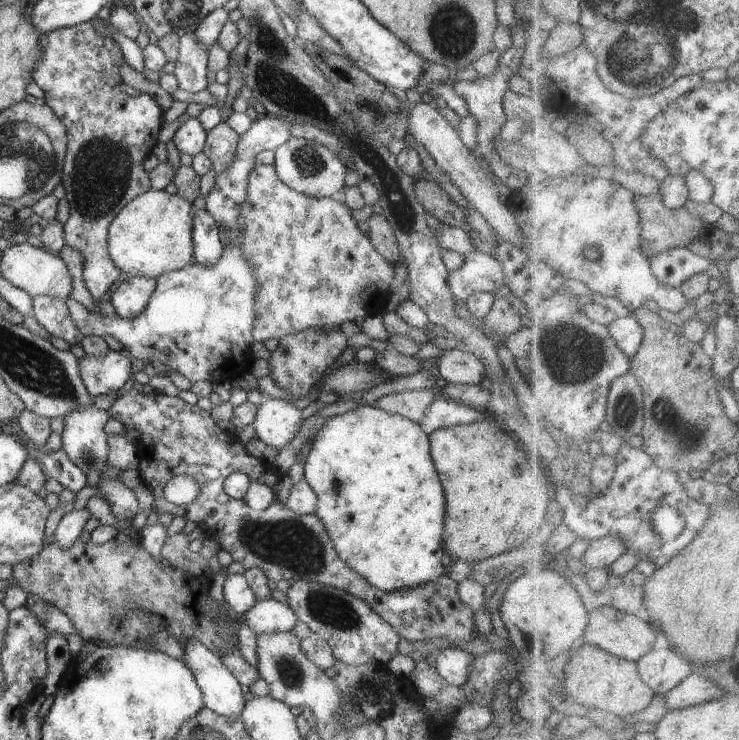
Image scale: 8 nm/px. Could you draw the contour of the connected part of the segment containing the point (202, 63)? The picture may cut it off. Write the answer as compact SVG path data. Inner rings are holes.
M193 34L180 37L179 55L173 75L179 82L179 88L186 92L200 92L207 88L208 49L205 49Z

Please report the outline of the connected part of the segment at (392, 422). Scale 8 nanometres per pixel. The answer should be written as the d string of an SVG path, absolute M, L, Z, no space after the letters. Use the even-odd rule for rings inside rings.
M360 405L326 420L312 441L303 475L316 493L316 516L326 527L337 555L384 592L420 586L444 574L444 492L432 462L428 432L409 418Z

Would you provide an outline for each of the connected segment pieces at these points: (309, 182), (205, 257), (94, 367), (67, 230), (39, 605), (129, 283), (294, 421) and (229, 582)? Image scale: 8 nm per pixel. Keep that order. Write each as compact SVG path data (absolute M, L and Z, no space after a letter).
M292 136L288 142L277 146L274 151L273 165L278 178L297 193L321 199L332 196L334 192L340 192L345 185L344 178L347 176L346 172L349 168L337 154L321 144Z
M194 208L193 216L193 241L194 262L214 266L223 253L220 241L217 220L206 210Z
M124 348L120 352L111 350L101 360L84 355L79 359L79 373L87 392L95 398L98 394L119 391L132 377L131 362Z
M89 22L42 35L39 44L43 49L43 55L33 68L33 83L43 90L43 102L64 122L68 130L60 182L65 188L65 198L70 204L70 216L63 225L65 240L66 244L84 256L83 277L86 288L94 300L101 299L118 280L121 272L108 252L109 226L130 199L151 188L143 160L153 153L154 147L163 138L164 110L156 103L154 97L137 91L122 81L119 65L125 58L121 48L112 37L104 36Z
M28 595L27 602L24 606L34 612L40 622L43 624L47 636L51 632L59 632L63 635L76 633L73 622L70 617L52 606L48 606L42 598L36 595Z
M146 277L124 278L111 294L110 302L121 319L133 319L148 304L157 285L157 279Z
M269 398L257 407L253 422L262 443L281 450L300 432L302 411L282 399Z
M238 573L228 574L222 590L226 608L236 617L248 612L258 602L247 580Z

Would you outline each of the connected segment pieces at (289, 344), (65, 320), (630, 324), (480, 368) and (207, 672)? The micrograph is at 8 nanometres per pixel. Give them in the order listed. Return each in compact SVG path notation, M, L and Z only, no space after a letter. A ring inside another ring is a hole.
M312 327L300 332L287 334L279 339L279 345L271 351L271 382L292 394L294 399L304 397L317 385L326 370L346 350L346 334L339 330L325 333L321 327Z
M40 295L32 299L31 314L52 337L62 338L70 344L80 344L82 336L72 320L66 301Z
M636 315L618 317L609 327L620 348L634 358L640 352L646 337L644 325Z
M450 349L442 352L437 360L438 372L448 383L478 385L488 378L485 366L467 349Z
M182 639L187 640L187 645L183 646L184 652L184 662L186 666L190 668L195 676L196 682L200 687L203 694L203 706L208 707L210 710L217 712L219 715L224 715L225 717L230 717L232 719L239 719L241 715L245 700L248 696L247 690L239 683L239 680L228 670L224 663L221 661L219 655L212 652L209 648L206 648L204 644L201 643L200 639Z

